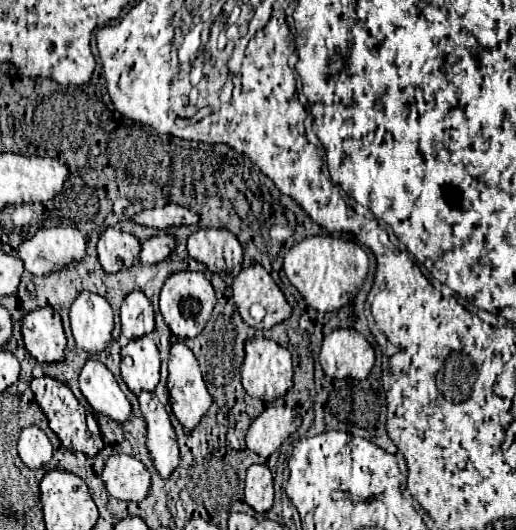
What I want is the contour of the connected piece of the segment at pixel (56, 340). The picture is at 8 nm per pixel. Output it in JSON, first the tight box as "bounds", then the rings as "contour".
{"bounds":[22,307,66,361],"contour":[[[38,307],[22,317],[22,337],[26,351],[42,361],[62,361],[66,337],[62,319],[52,307]]]}

